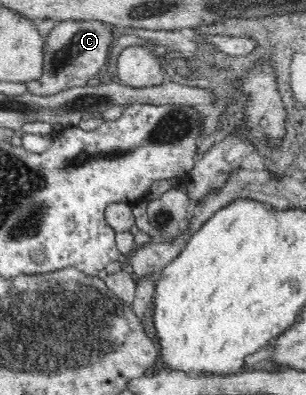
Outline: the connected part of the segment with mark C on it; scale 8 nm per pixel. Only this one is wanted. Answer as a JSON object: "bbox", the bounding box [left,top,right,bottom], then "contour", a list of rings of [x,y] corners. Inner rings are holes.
{"bbox":[26,21,114,96],"contour":[[[60,21],[44,37],[43,75],[26,81],[29,93],[52,96],[73,87],[85,87],[87,81],[99,77],[109,65],[109,53],[114,37],[111,25],[101,21]]]}

